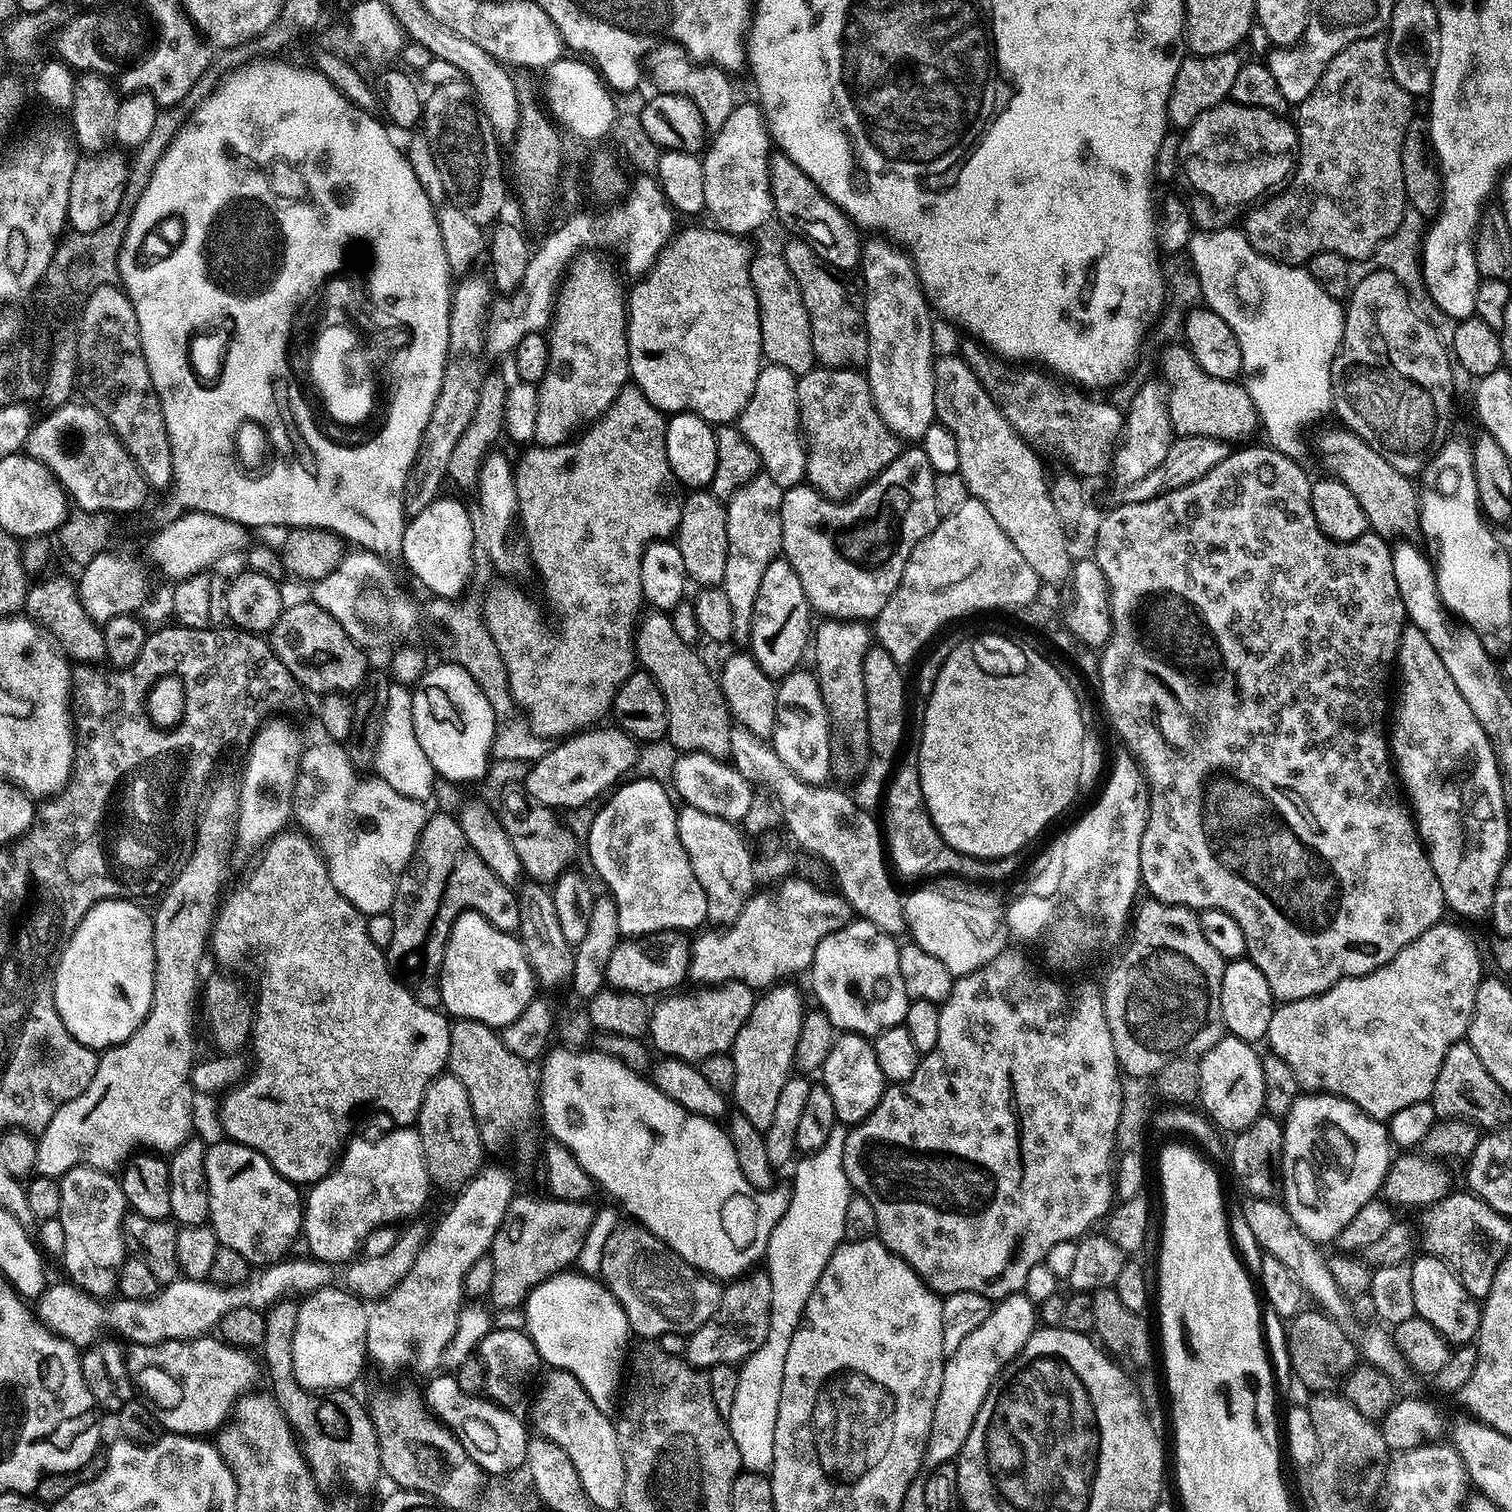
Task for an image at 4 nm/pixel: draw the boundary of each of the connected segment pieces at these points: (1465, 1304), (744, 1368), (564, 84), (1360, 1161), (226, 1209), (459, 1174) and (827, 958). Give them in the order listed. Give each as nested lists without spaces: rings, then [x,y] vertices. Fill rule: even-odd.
[[[1422,1254],[1411,1263],[1410,1270],[1415,1313],[1432,1324],[1450,1345],[1473,1343],[1480,1328],[1482,1310],[1449,1264],[1437,1256]]]
[[[744,1360],[739,1369],[738,1393],[728,1417],[729,1427],[740,1452],[743,1469],[749,1473],[766,1474],[771,1471],[774,1458],[774,1429],[784,1364],[750,1364]]]
[[[562,58],[543,73],[546,111],[565,133],[613,131],[616,122],[616,101],[603,76],[583,59]],[[586,63],[586,64],[583,64]],[[564,128],[565,129],[564,129]]]
[[[1301,1094],[1291,1101],[1290,1106],[1292,1106],[1292,1110],[1289,1112],[1288,1118],[1284,1118],[1282,1122],[1284,1125],[1284,1190],[1282,1193],[1284,1206],[1288,1209],[1289,1219],[1297,1231],[1306,1234],[1308,1238],[1317,1244],[1323,1244],[1323,1242],[1330,1242],[1332,1240],[1334,1242],[1343,1232],[1347,1224],[1352,1221],[1354,1216],[1356,1216],[1357,1212],[1359,1212],[1364,1205],[1370,1201],[1375,1201],[1381,1195],[1381,1190],[1376,1187],[1376,1172],[1380,1172],[1386,1167],[1386,1161],[1384,1161],[1386,1128],[1381,1121],[1368,1116],[1358,1105],[1354,1105],[1353,1102],[1348,1101],[1341,1096]]]
[[[221,1140],[205,1149],[209,1223],[221,1247],[232,1249],[250,1264],[272,1256],[276,1246],[290,1246],[300,1234],[299,1187],[280,1175],[253,1148]]]
[[[451,1074],[441,1075],[440,1078],[442,1086],[437,1088],[427,1086],[416,1121],[416,1129],[424,1146],[425,1162],[431,1183],[456,1190],[467,1184],[480,1171],[485,1161],[486,1150],[478,1132],[465,1086]]]
[[[858,918],[819,942],[810,969],[810,976],[813,978],[812,988],[819,1002],[817,1005],[839,1031],[876,1038],[888,1029],[905,1023],[911,1001],[908,999],[900,972],[900,946],[896,941],[893,935],[881,931],[868,920]]]

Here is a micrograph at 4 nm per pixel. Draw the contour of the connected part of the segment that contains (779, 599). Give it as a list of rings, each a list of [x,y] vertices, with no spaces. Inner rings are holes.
[[[789,566],[768,568],[757,592],[748,641],[751,657],[758,662],[761,673],[780,680],[799,667],[806,644],[810,642],[810,616],[812,609],[796,571]]]

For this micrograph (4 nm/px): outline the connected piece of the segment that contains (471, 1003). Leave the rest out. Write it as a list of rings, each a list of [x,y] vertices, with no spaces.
[[[467,910],[457,916],[450,928],[438,977],[441,1007],[447,1015],[456,1020],[471,1020],[474,1016],[488,1016],[488,1010],[512,1010],[512,944],[508,944],[509,934],[496,929],[476,911]]]

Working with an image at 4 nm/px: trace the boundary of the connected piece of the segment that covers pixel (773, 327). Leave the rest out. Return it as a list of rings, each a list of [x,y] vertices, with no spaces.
[[[757,253],[750,264],[749,276],[757,296],[761,320],[761,342],[765,359],[780,365],[794,375],[801,376],[815,367],[812,331],[809,315],[798,288],[798,282],[789,270],[781,253]]]

